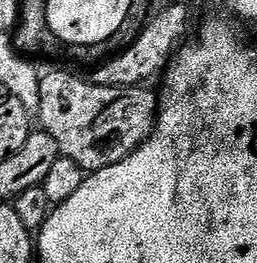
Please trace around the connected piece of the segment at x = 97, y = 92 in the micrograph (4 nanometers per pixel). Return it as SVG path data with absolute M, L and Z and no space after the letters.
M69 72L44 73L39 86L39 110L36 115L39 117L40 127L57 143L60 155L79 162L79 166L84 168L86 173L98 172L107 166L115 166L115 162L123 162L153 133L159 111L159 96L156 91L148 92L149 90L145 86L95 86L88 79L80 80Z

